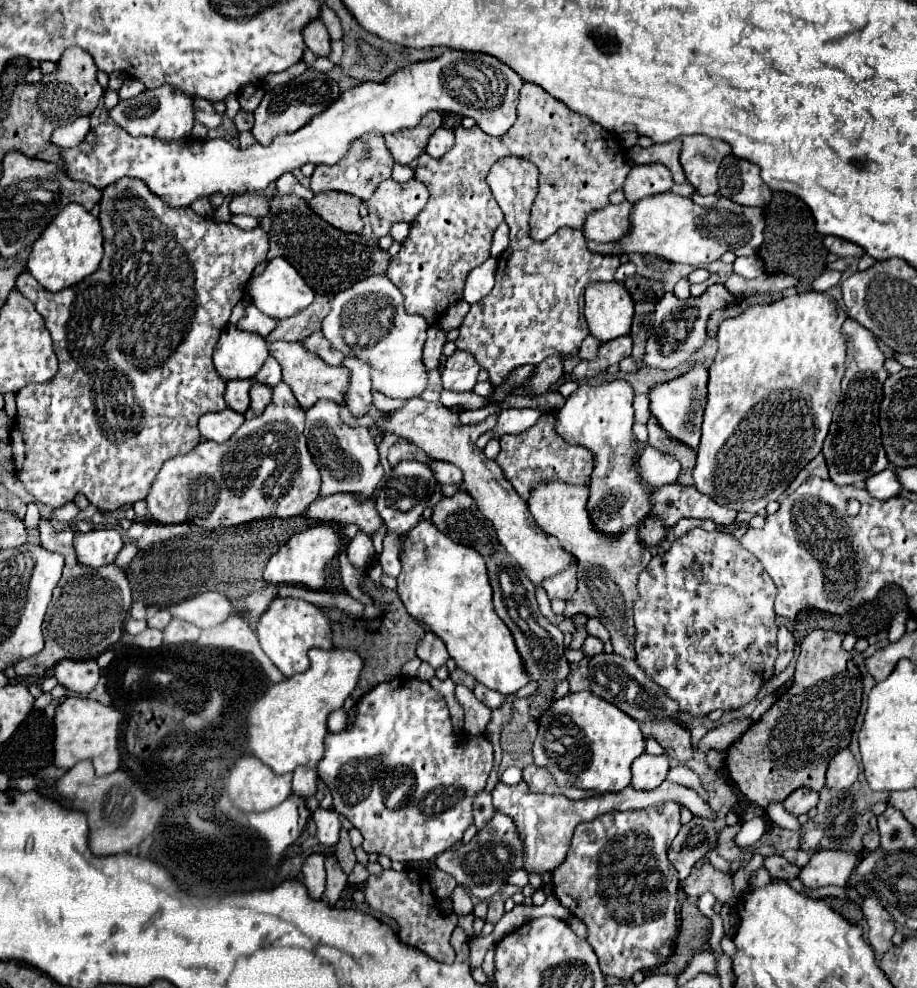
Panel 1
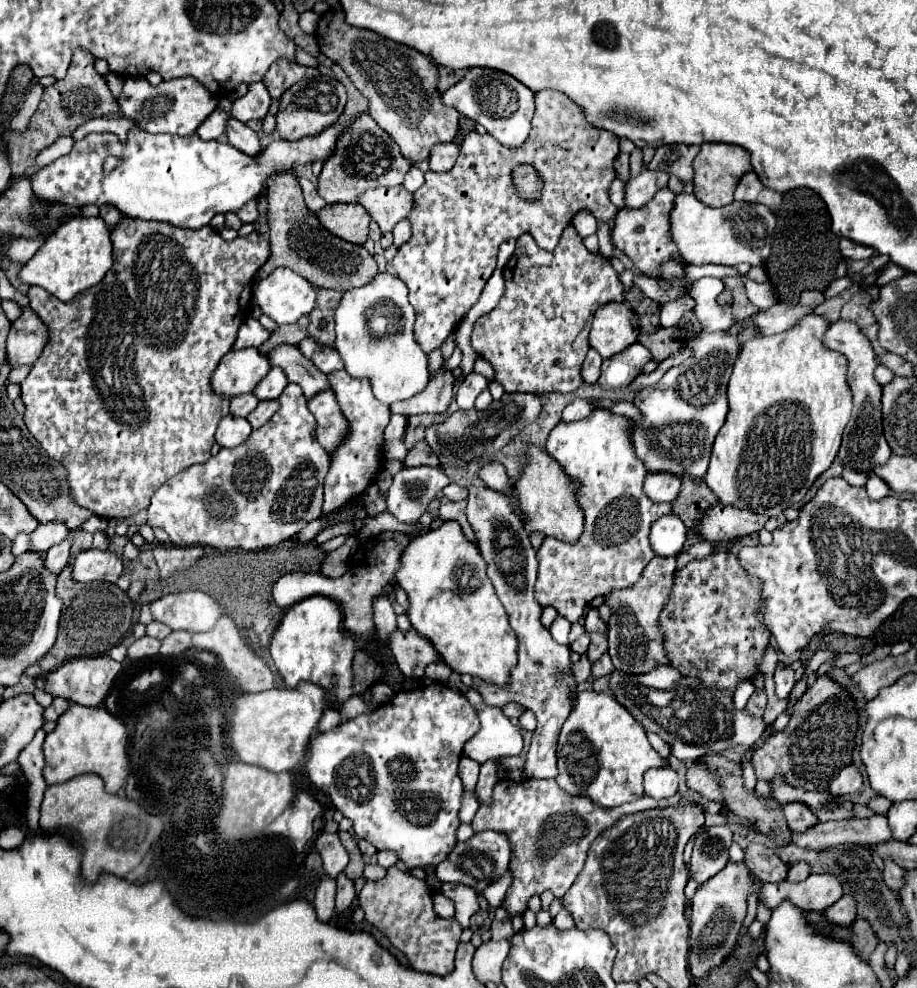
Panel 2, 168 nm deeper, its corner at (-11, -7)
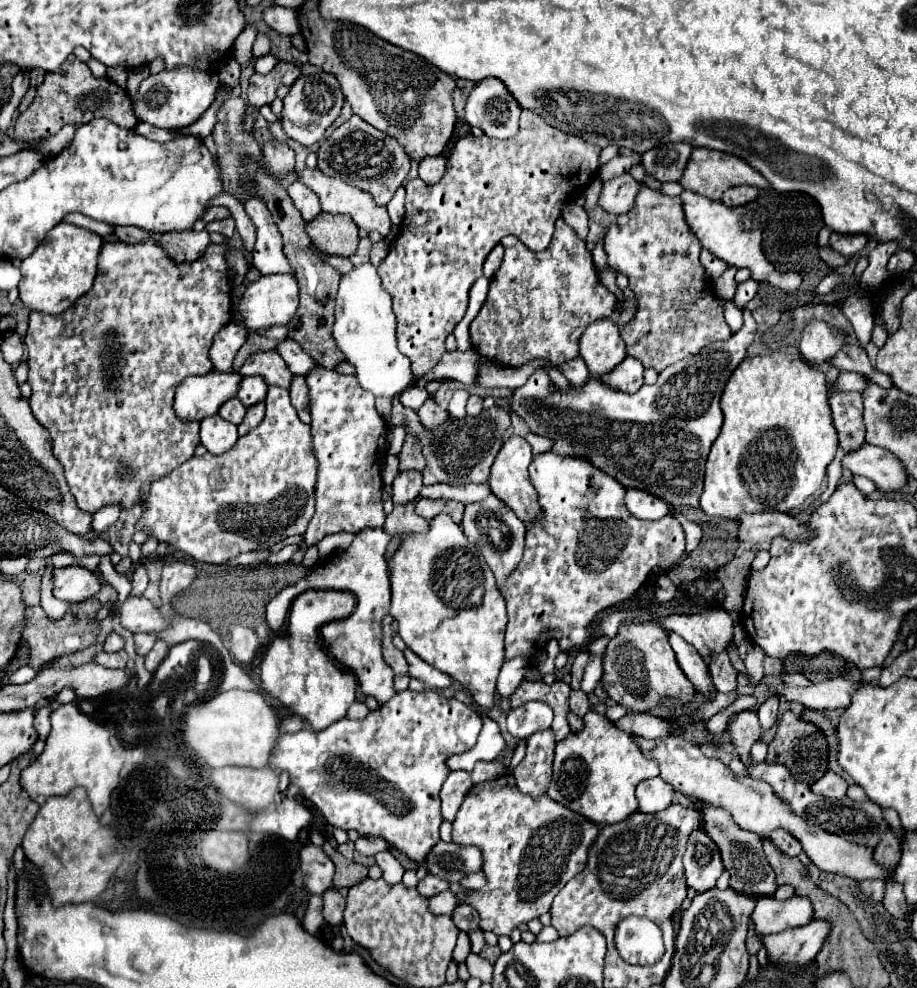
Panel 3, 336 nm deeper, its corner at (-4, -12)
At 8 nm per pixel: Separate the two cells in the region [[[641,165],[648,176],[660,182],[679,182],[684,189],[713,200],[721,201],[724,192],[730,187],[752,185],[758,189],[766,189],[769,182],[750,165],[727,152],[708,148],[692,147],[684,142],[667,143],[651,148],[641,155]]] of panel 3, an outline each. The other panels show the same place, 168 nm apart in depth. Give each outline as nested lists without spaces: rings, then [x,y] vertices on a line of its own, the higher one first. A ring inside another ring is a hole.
[[[684,142],[667,143],[641,155],[641,165],[648,176],[660,182],[679,182],[693,147]]]
[[[693,147],[692,155],[690,155],[690,160],[688,160],[684,169],[683,176],[680,177],[679,184],[684,189],[709,198],[713,202],[721,201],[724,192],[730,187],[740,185],[752,185],[758,189],[769,187],[769,182],[766,181],[766,178],[762,177],[759,172],[750,167],[742,158],[727,152],[701,147]]]

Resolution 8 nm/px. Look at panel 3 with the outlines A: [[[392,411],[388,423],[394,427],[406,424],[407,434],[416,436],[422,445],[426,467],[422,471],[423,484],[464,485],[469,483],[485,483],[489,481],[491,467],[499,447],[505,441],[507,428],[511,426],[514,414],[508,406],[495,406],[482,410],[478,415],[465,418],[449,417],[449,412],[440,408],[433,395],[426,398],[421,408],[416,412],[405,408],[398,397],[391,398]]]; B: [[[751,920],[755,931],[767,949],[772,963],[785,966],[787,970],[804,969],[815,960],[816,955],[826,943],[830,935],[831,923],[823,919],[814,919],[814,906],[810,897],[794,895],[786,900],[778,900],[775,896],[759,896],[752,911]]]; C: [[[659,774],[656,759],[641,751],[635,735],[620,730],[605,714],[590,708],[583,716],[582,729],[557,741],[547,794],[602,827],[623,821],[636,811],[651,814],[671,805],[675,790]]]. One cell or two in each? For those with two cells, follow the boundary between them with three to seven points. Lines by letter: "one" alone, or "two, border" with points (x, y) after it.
A: two, border (417, 412), (419, 420), (428, 428), (449, 419)
B: two, border (813, 919), (803, 925), (761, 937)
C: two, border (658, 776), (645, 778), (636, 786), (634, 795), (637, 800), (638, 810)

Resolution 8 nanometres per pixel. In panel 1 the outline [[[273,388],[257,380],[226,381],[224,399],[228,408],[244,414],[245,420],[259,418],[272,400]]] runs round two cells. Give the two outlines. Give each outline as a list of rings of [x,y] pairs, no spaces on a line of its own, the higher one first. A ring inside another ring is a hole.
[[[236,379],[226,381],[224,399],[228,408],[237,413],[245,414],[250,407],[251,381],[248,379]]]
[[[257,380],[251,381],[250,388],[250,407],[244,414],[245,420],[253,420],[259,418],[272,400],[273,388],[267,384],[261,384]]]

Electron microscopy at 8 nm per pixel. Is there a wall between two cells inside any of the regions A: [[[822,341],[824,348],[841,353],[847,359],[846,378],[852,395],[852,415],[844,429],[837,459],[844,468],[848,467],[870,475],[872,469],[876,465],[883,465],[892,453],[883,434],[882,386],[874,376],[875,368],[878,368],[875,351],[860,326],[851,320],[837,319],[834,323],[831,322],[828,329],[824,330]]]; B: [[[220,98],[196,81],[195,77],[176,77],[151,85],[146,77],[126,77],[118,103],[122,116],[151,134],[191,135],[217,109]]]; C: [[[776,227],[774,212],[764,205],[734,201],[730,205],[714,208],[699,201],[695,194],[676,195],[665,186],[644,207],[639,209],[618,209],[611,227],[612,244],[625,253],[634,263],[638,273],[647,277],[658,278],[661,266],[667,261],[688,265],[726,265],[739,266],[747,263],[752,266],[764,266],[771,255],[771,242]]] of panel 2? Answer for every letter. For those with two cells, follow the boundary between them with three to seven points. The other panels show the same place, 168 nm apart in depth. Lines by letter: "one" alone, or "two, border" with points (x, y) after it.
A: one
B: one
C: two, border (676, 195), (674, 206), (670, 211), (670, 233), (684, 263)

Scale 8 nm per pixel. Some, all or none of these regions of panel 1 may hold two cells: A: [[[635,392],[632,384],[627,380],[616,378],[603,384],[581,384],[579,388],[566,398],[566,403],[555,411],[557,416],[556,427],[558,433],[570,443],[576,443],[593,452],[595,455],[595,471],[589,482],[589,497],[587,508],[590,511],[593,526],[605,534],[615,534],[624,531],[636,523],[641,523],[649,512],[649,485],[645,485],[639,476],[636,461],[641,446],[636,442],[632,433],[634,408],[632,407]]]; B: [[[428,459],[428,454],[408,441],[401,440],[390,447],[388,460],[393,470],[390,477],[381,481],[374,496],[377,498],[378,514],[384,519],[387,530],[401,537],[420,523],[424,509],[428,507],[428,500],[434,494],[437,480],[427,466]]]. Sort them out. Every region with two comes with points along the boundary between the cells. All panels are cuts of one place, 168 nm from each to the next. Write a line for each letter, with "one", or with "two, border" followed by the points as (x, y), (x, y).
A: one
B: two, border (426, 463), (404, 460), (393, 467)

